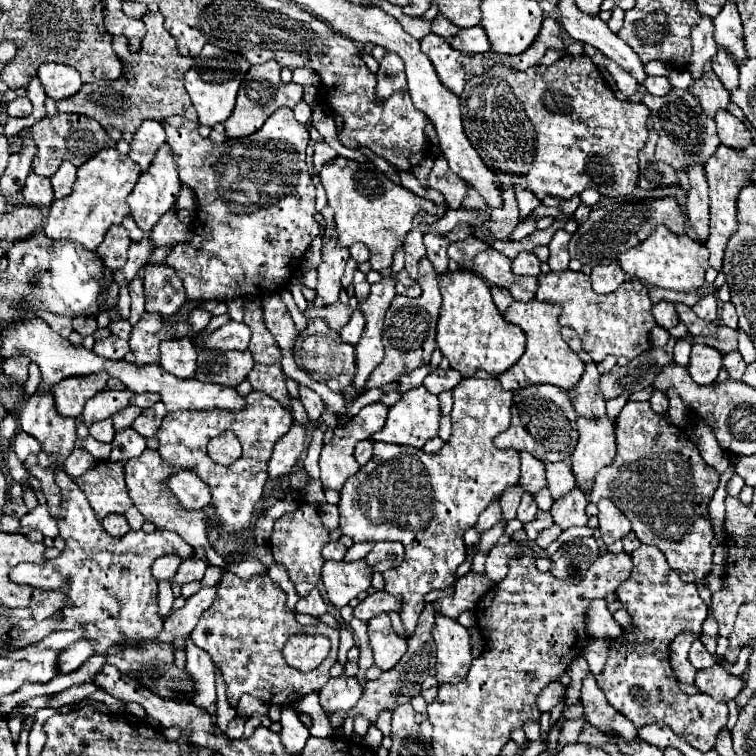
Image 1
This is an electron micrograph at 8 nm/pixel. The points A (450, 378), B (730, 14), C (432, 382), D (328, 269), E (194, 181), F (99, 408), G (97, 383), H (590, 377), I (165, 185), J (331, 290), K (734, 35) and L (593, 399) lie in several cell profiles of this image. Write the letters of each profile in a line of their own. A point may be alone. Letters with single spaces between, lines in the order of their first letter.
A C
B K
D J
E
F
G
H L
I

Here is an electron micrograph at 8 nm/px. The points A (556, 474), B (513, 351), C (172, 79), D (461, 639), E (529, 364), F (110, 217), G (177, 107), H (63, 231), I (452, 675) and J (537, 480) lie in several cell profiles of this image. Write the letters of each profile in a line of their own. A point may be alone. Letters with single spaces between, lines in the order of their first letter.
A
B
C G
D I
E
F H
J

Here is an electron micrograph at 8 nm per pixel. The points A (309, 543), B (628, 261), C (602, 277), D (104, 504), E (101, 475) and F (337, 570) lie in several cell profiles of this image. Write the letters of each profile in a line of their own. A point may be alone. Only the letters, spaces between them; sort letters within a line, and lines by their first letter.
A
B
C
D E
F

